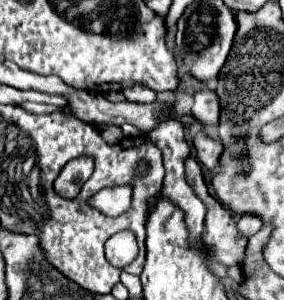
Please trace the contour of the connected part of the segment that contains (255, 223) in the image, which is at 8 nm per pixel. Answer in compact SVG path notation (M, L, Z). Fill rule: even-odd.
M244 213L240 219L238 219L238 231L246 237L254 235L254 231L258 231L262 227L262 217L254 215L254 213Z

